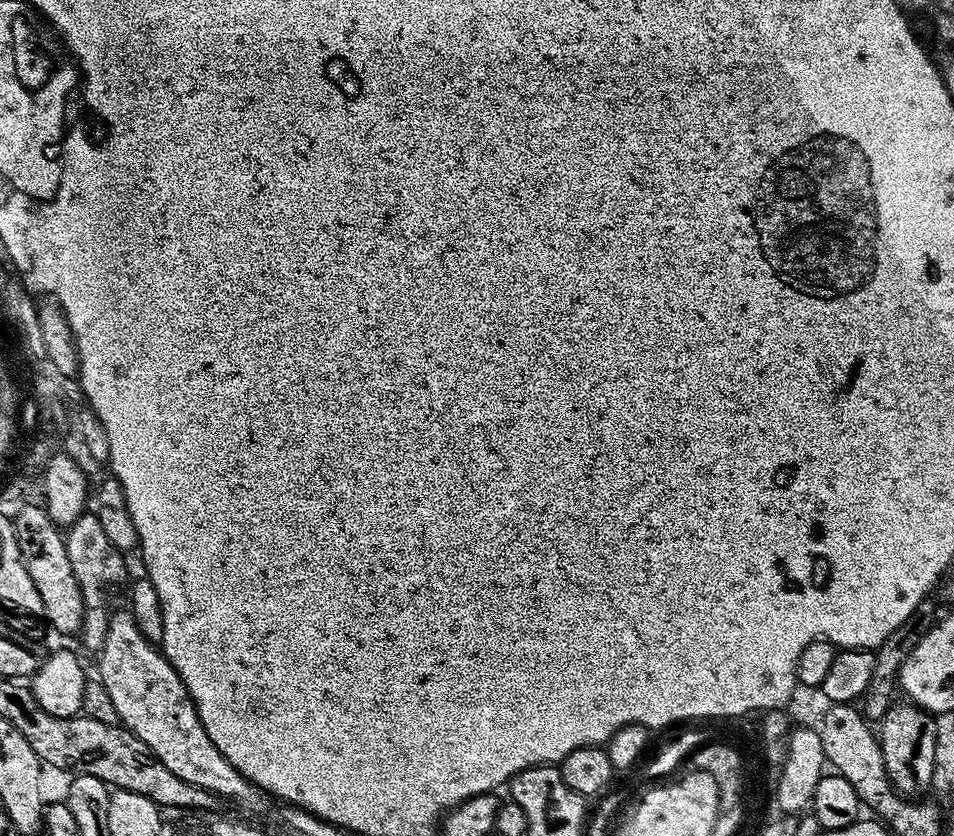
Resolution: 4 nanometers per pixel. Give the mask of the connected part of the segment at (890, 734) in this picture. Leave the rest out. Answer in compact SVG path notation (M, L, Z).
M911 702L896 704L884 712L878 724L878 739L882 750L882 762L893 788L905 797L912 798L933 787L932 775L935 770L935 722L933 713Z

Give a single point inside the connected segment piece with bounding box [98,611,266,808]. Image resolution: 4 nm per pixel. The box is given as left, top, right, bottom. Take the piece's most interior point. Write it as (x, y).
(152, 701)

